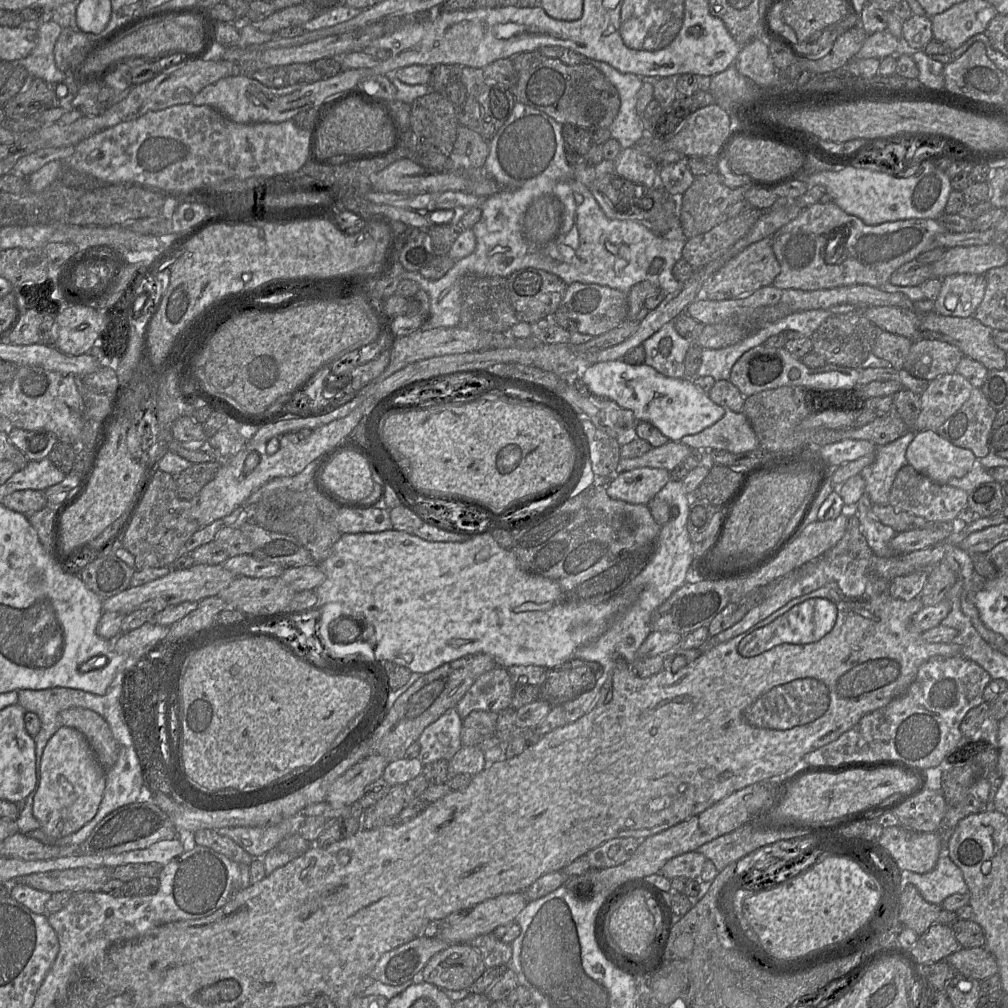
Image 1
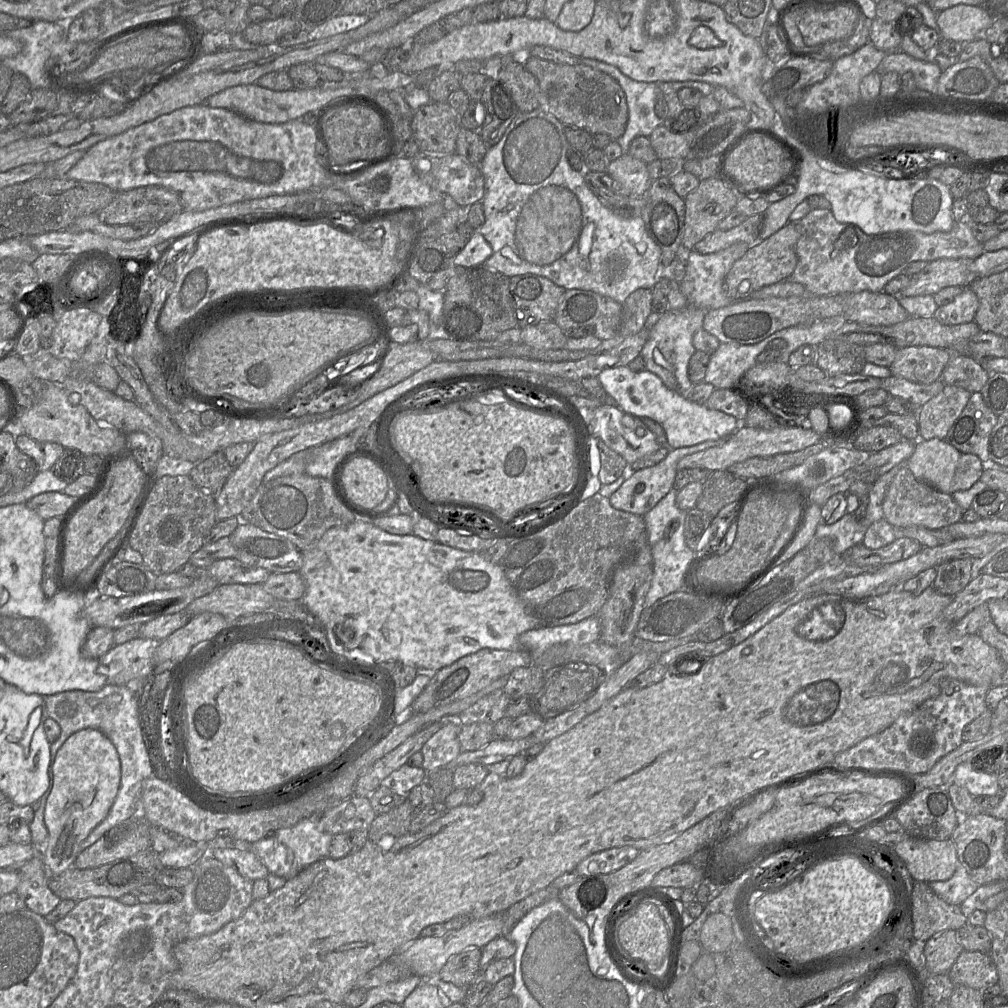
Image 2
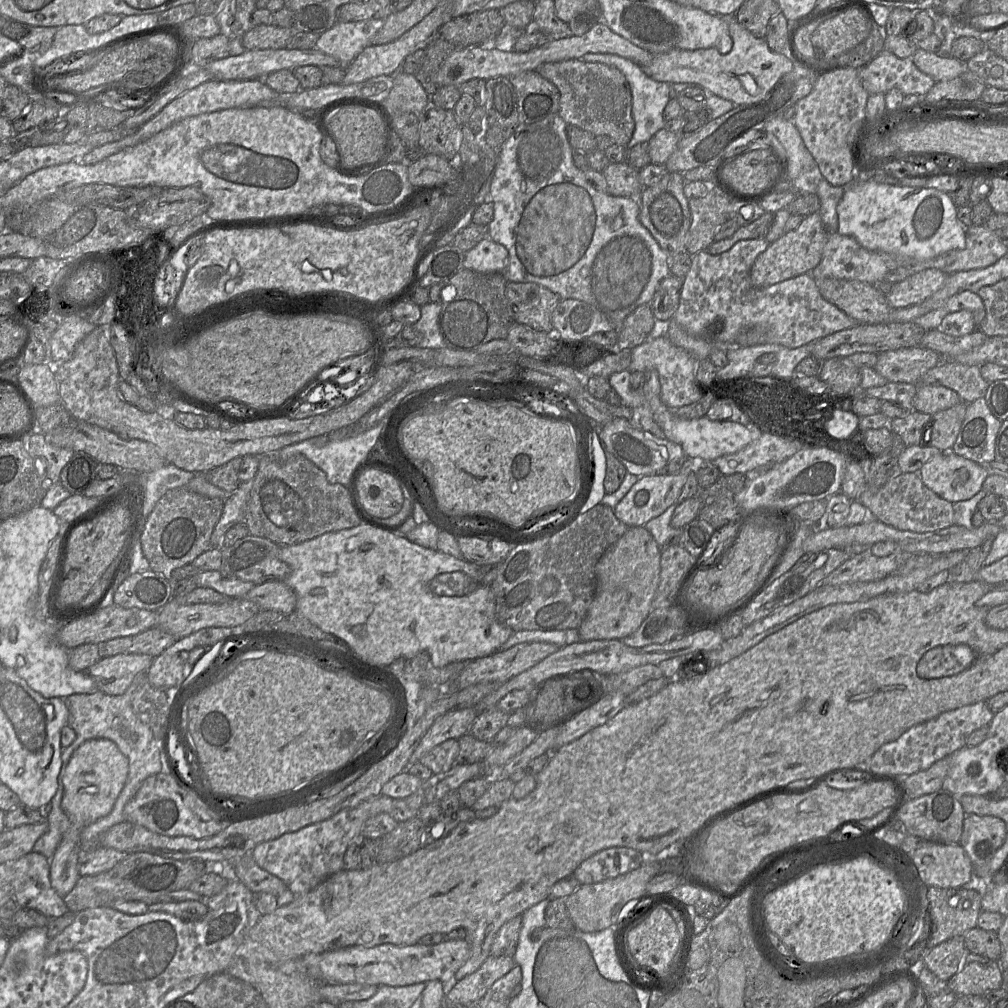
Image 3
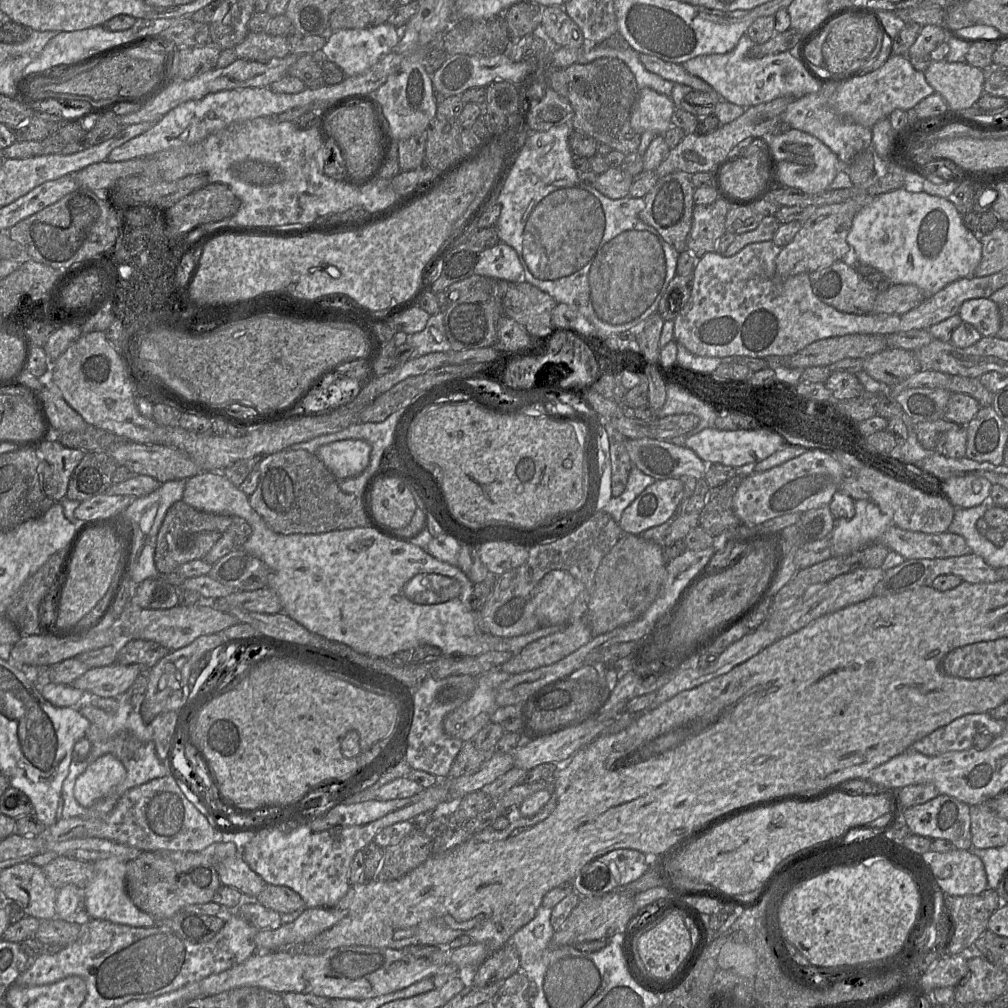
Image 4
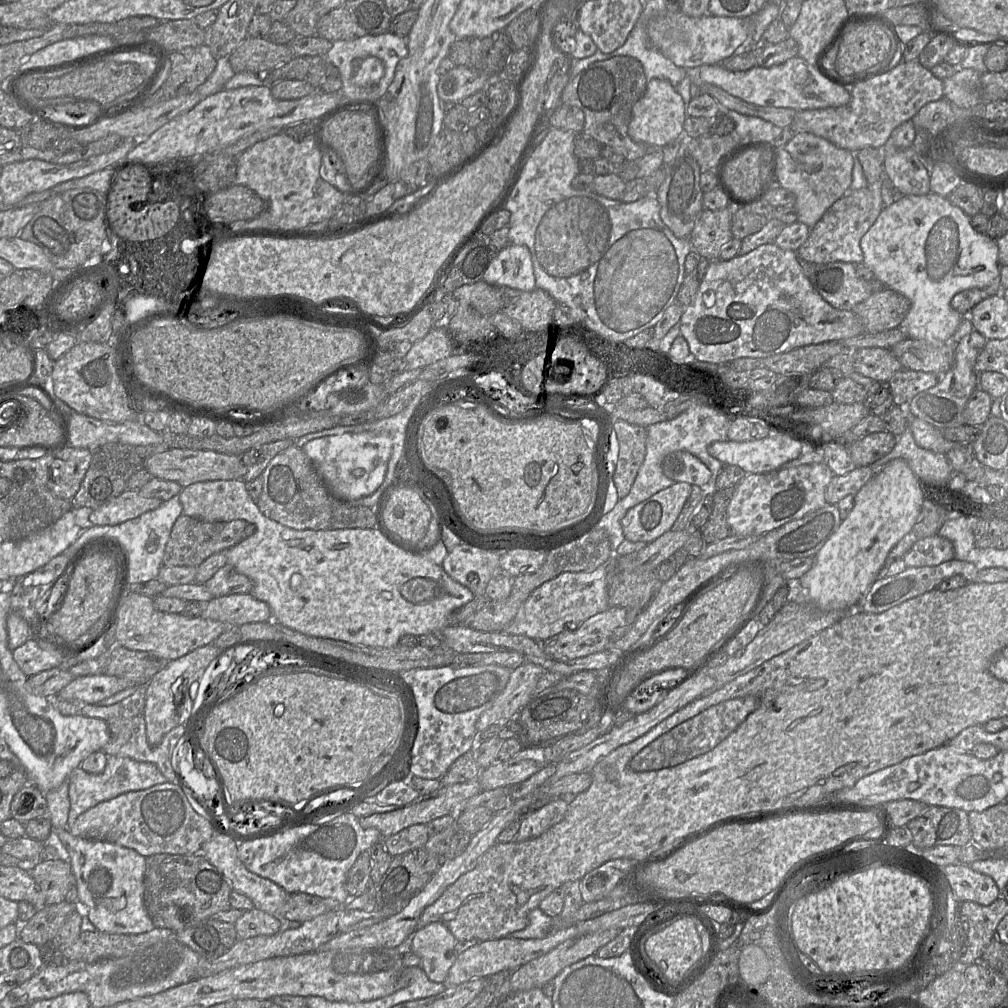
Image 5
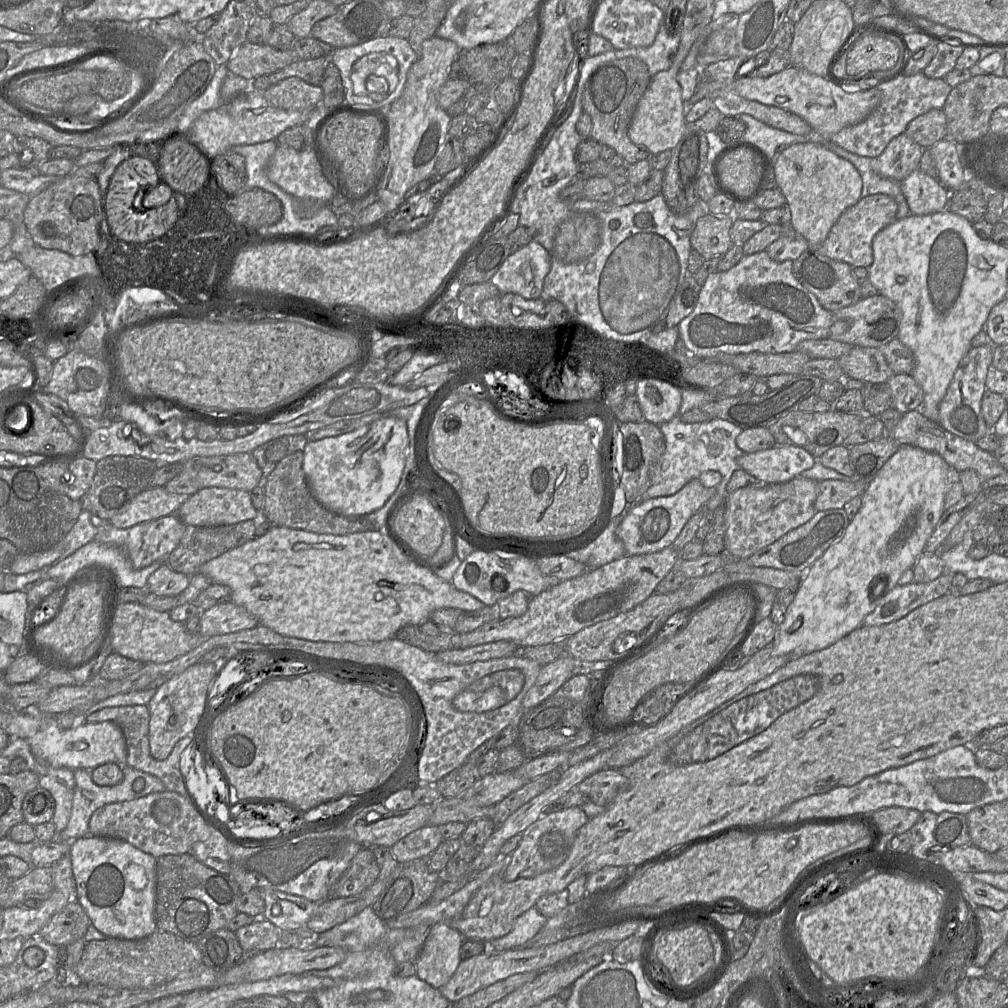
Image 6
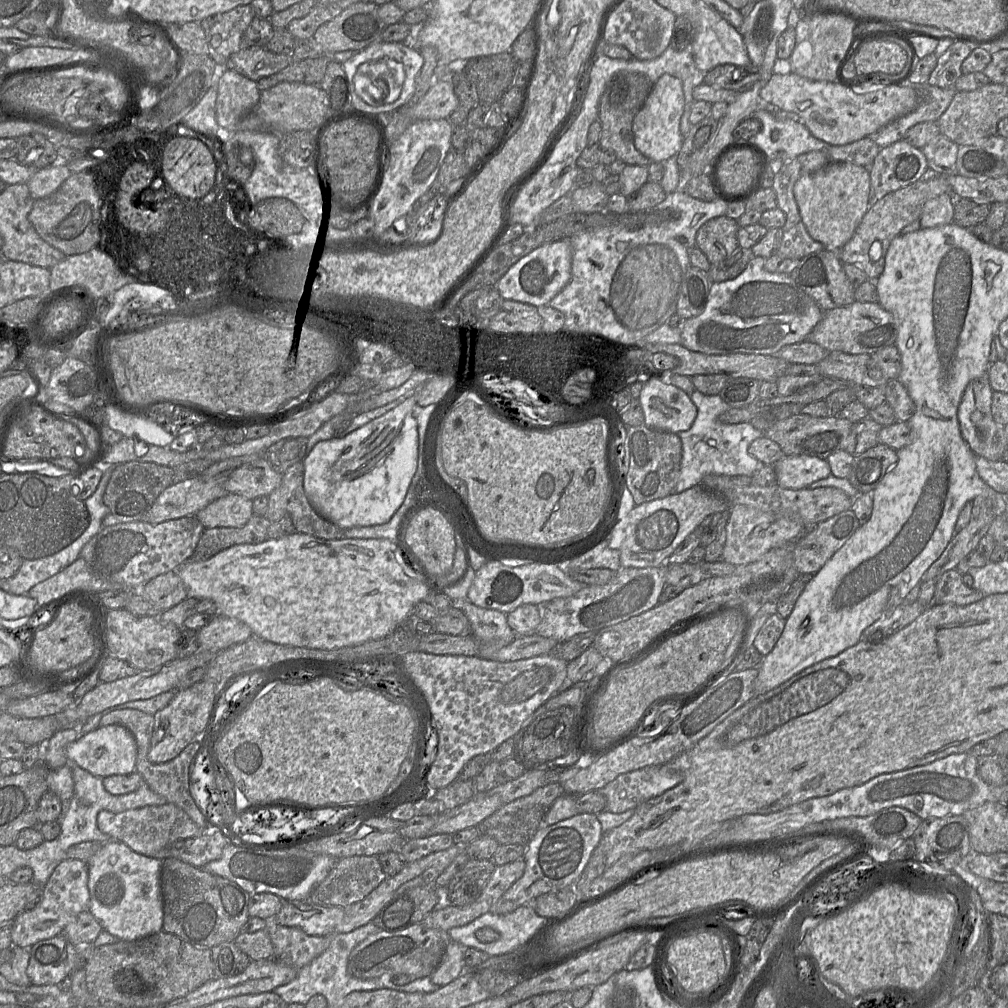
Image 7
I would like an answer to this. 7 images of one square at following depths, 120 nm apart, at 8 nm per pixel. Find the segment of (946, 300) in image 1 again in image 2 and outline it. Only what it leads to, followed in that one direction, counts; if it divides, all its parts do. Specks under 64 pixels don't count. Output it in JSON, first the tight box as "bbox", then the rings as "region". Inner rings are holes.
{"bbox":[934,287,979,325],"region":[[[964,287],[953,301],[938,306],[934,317],[942,324],[958,325],[972,322],[979,308],[979,300],[970,287]]]}

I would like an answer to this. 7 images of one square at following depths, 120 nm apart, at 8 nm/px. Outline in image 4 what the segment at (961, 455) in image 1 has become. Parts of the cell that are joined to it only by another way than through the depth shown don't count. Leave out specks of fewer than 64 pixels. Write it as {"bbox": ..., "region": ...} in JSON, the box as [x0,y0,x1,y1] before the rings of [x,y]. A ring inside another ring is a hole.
{"bbox":[941,476,992,508],"region":[[[953,476],[941,482],[943,495],[955,508],[970,508],[990,501],[992,484],[981,476]]]}

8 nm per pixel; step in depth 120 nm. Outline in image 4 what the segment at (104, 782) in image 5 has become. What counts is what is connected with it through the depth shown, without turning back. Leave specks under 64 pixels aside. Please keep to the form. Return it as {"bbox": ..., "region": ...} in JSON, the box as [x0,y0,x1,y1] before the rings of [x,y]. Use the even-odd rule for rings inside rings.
{"bbox":[61,733,169,819],"region":[[[119,733],[118,735],[106,741],[91,743],[91,750],[89,752],[87,760],[78,761],[76,759],[72,759],[70,763],[69,772],[63,782],[61,790],[61,798],[63,800],[61,818],[66,819],[71,817],[103,817],[114,808],[119,798],[127,790],[144,784],[152,779],[164,777],[166,775],[169,775],[169,771],[164,763],[158,758],[153,742],[143,742],[130,733]],[[106,753],[113,754],[123,763],[127,771],[126,778],[117,786],[112,788],[110,793],[106,797],[98,800],[90,807],[84,807],[80,805],[74,797],[74,786],[76,779],[81,773],[84,772],[89,763],[95,761],[98,757]]]}

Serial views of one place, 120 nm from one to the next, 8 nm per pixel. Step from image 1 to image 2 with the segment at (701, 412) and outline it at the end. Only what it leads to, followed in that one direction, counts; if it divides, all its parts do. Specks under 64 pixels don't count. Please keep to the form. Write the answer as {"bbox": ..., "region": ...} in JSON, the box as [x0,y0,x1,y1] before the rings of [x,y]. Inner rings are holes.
{"bbox":[597,366,741,449],"region":[[[628,366],[611,367],[602,370],[597,378],[605,392],[624,412],[638,418],[650,418],[659,423],[665,431],[667,446],[672,449],[725,439],[741,425],[732,415],[710,409],[705,404],[694,403],[670,390],[657,375],[647,369],[633,372]]]}

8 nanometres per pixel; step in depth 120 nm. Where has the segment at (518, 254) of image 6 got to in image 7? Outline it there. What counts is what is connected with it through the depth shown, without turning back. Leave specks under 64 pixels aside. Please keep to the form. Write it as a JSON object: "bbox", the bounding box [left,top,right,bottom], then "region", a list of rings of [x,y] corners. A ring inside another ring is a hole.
{"bbox":[495,239,572,307],"region":[[[562,239],[542,244],[515,264],[499,279],[495,288],[504,300],[513,300],[535,307],[546,306],[570,281],[572,268],[572,247],[570,241]]]}

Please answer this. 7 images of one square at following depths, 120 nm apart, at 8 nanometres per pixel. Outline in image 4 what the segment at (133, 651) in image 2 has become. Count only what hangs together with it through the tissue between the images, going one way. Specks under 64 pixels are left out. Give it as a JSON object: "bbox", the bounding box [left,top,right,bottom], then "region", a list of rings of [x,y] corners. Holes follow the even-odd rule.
{"bbox":[71,662,143,697],"region":[[[115,662],[103,667],[90,668],[71,685],[88,695],[117,697],[126,692],[143,671],[137,664],[123,665]]]}

